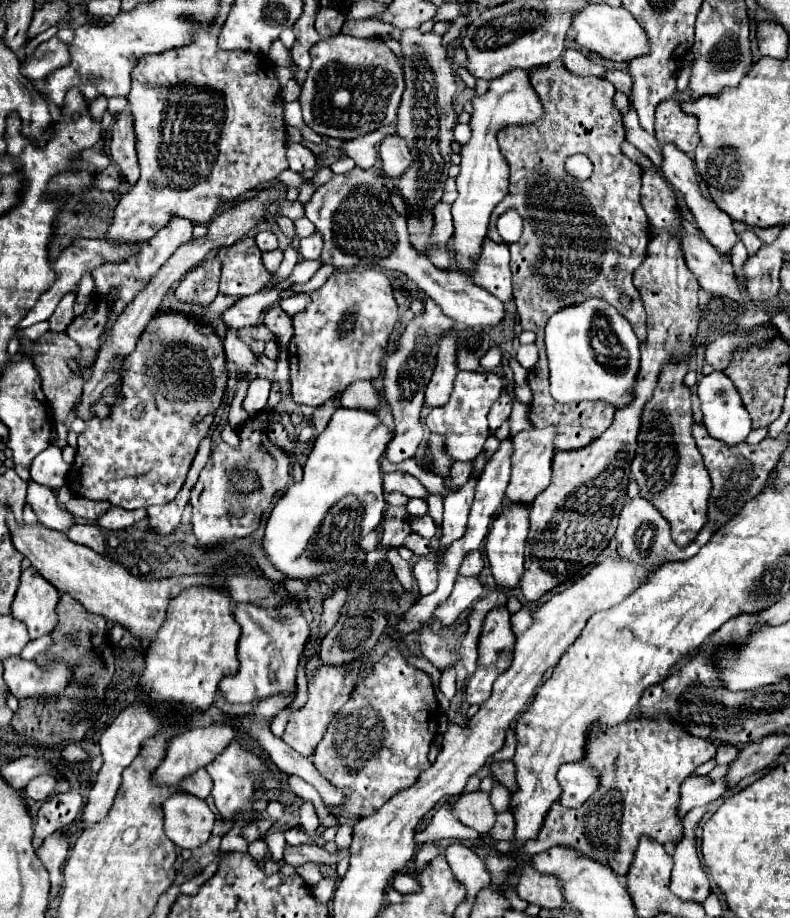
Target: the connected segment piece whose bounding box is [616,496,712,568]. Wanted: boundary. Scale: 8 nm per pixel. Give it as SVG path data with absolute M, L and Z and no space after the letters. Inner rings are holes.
M640 496L630 498L624 504L624 508L620 512L620 520L618 520L618 530L616 530L618 554L622 558L630 558L630 560L634 560L634 562L638 562L638 564L642 564L646 568L652 568L654 564L664 562L664 560L688 560L710 540L710 536L712 536L712 528L704 526L686 548L676 546L672 542L672 538L670 538L668 520L656 510L656 506L652 506L652 502L648 502L646 498L640 498Z

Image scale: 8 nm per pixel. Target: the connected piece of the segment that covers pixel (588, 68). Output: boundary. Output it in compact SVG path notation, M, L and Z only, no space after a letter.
M574 48L566 50L564 64L576 76L598 76L598 78L602 78L606 74L606 68L602 64L590 62L580 50L574 50Z

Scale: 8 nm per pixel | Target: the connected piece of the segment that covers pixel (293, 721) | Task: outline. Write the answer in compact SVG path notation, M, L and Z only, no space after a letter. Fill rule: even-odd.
M352 662L350 666L338 666L338 668L330 668L330 666L318 668L318 672L308 680L308 702L306 702L306 706L298 714L292 714L288 720L288 726L284 732L284 742L290 748L300 752L302 756L312 756L312 752L314 752L316 744L322 740L330 720L344 706L350 692L354 690L358 672L360 672L360 666L356 662ZM348 668L354 668L354 670L348 672Z

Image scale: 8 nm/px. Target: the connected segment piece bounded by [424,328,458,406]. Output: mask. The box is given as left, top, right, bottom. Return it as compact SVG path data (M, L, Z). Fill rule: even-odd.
M448 330L444 338L440 338L438 354L436 354L436 370L432 374L432 380L426 386L426 400L424 404L428 406L442 406L448 402L452 390L454 390L454 378L458 374L456 366L456 344L458 330Z

